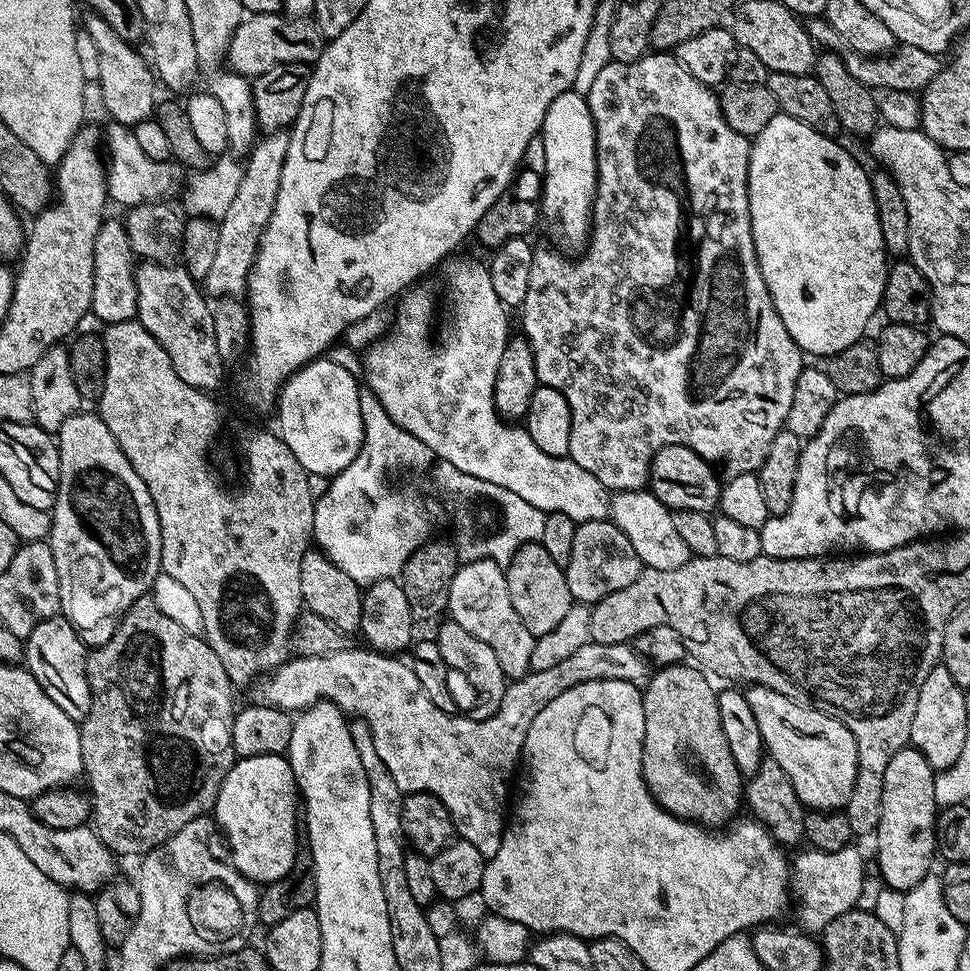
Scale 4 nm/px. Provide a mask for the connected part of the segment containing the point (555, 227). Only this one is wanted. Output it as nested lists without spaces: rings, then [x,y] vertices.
[[[571,90],[558,94],[550,102],[550,110],[546,110],[542,137],[545,144],[542,216],[552,223],[552,232],[565,244],[565,249],[579,249],[588,242],[592,200],[596,196],[596,123],[592,121],[587,99]]]

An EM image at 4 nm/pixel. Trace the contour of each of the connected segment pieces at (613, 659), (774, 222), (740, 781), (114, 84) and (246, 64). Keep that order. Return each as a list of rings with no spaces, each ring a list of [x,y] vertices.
[[[589,642],[578,646],[578,650],[574,650],[574,654],[570,654],[570,658],[562,658],[562,662],[558,662],[558,666],[550,666],[550,670],[529,671],[527,676],[522,676],[518,680],[511,681],[508,688],[502,694],[502,702],[498,706],[496,713],[485,720],[476,720],[471,714],[460,716],[461,714],[438,710],[438,706],[434,706],[434,702],[430,702],[426,690],[422,690],[422,682],[418,682],[418,677],[414,675],[411,663],[404,661],[403,664],[400,658],[392,654],[374,652],[364,646],[353,646],[344,648],[340,652],[331,652],[325,656],[296,656],[295,658],[288,659],[284,664],[279,664],[273,672],[269,672],[267,676],[263,677],[264,696],[262,696],[262,700],[263,703],[271,704],[274,708],[282,708],[289,714],[299,713],[301,710],[309,708],[311,704],[316,704],[319,700],[329,700],[332,704],[338,705],[346,714],[355,714],[367,724],[370,734],[374,738],[374,747],[378,749],[378,758],[382,758],[382,762],[386,762],[386,770],[390,770],[390,775],[394,777],[394,782],[398,782],[398,790],[405,794],[409,792],[429,792],[430,794],[434,794],[434,798],[438,798],[438,802],[442,802],[442,806],[446,806],[446,810],[452,819],[452,827],[458,833],[459,839],[470,842],[470,846],[477,848],[478,854],[482,854],[487,858],[498,854],[498,846],[502,846],[502,838],[504,837],[504,829],[506,827],[504,807],[508,804],[508,779],[511,778],[512,771],[516,768],[516,763],[521,763],[526,734],[530,730],[530,722],[534,722],[534,718],[538,718],[538,713],[542,711],[542,706],[546,706],[546,702],[554,702],[554,698],[558,698],[558,694],[562,694],[582,682],[617,680],[618,682],[630,682],[631,684],[640,686],[649,679],[649,676],[650,665],[648,661],[641,658],[631,643],[593,644]]]
[[[783,114],[770,118],[770,122],[766,122],[766,130],[762,130],[751,141],[748,201],[750,202],[750,226],[754,234],[754,250],[758,254],[758,266],[762,270],[762,278],[770,290],[770,298],[782,318],[782,326],[786,326],[786,330],[790,330],[790,338],[794,338],[800,351],[809,357],[827,358],[834,352],[846,350],[846,346],[862,339],[863,332],[860,331],[864,328],[864,320],[870,319],[875,312],[878,312],[884,299],[886,253],[882,242],[882,230],[878,226],[878,210],[874,206],[872,181],[869,173],[864,172],[853,153],[848,148],[844,149],[839,144],[840,142],[839,139],[818,134],[818,130],[806,126],[806,122],[798,122],[798,118],[790,118]]]
[[[688,662],[670,664],[651,673],[642,688],[646,718],[642,774],[650,794],[666,811],[681,816],[683,820],[720,826],[723,820],[731,821],[737,815],[735,812],[740,804],[742,808],[746,780],[734,762],[734,754],[730,754],[730,746],[726,746],[726,734],[722,734],[722,721],[718,719],[717,689],[712,688],[711,682],[699,667]]]
[[[88,14],[85,20],[83,17],[82,28],[90,34],[90,38],[94,38],[94,47],[98,50],[98,87],[104,99],[104,108],[112,115],[111,119],[127,126],[153,119],[158,107],[158,80],[149,61],[145,57],[143,60],[136,46],[123,40],[100,16]]]
[[[280,12],[248,14],[243,17],[231,37],[226,53],[226,64],[231,71],[245,78],[261,76],[279,64],[315,65],[324,52],[326,37],[312,18],[289,18]]]

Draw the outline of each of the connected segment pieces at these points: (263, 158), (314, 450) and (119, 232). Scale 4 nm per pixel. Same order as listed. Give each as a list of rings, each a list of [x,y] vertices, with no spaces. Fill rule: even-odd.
[[[281,130],[257,139],[251,145],[252,153],[248,160],[243,161],[244,173],[242,182],[238,182],[238,194],[234,194],[226,214],[218,222],[218,251],[214,263],[216,272],[220,272],[220,280],[224,280],[228,272],[249,272],[252,269],[256,251],[260,249],[260,239],[270,222],[270,214],[274,214],[278,184],[282,182],[282,162],[286,162],[288,137],[289,133]]]
[[[307,367],[300,368],[284,381],[277,395],[278,422],[284,428],[292,428],[296,440],[292,444],[298,462],[313,477],[331,478],[346,470],[360,449],[364,423],[360,409],[361,389],[348,368],[336,368],[332,372],[332,384],[320,384],[317,388],[304,389]]]
[[[105,219],[98,230],[98,238],[94,238],[94,294],[92,295],[91,315],[101,320],[101,325],[127,324],[136,320],[138,294],[136,293],[136,270],[134,253],[128,241],[128,231],[124,228],[123,219]]]

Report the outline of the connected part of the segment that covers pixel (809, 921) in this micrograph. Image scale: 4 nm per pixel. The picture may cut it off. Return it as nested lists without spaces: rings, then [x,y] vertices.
[[[856,846],[839,848],[833,852],[817,852],[815,850],[803,850],[790,864],[790,892],[794,897],[794,912],[800,919],[799,927],[808,934],[823,933],[824,927],[834,918],[851,912],[853,908],[861,903],[860,895],[864,892],[864,860]]]

